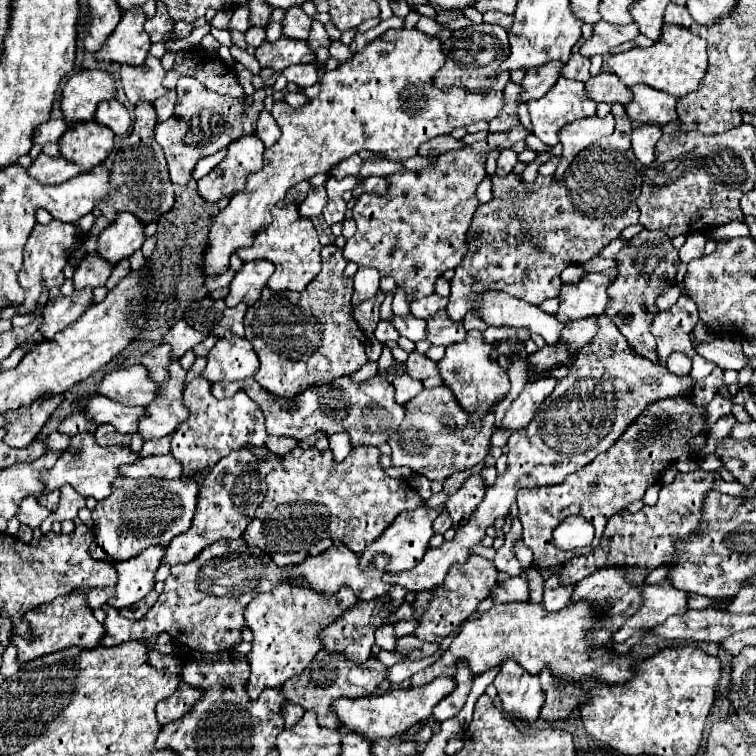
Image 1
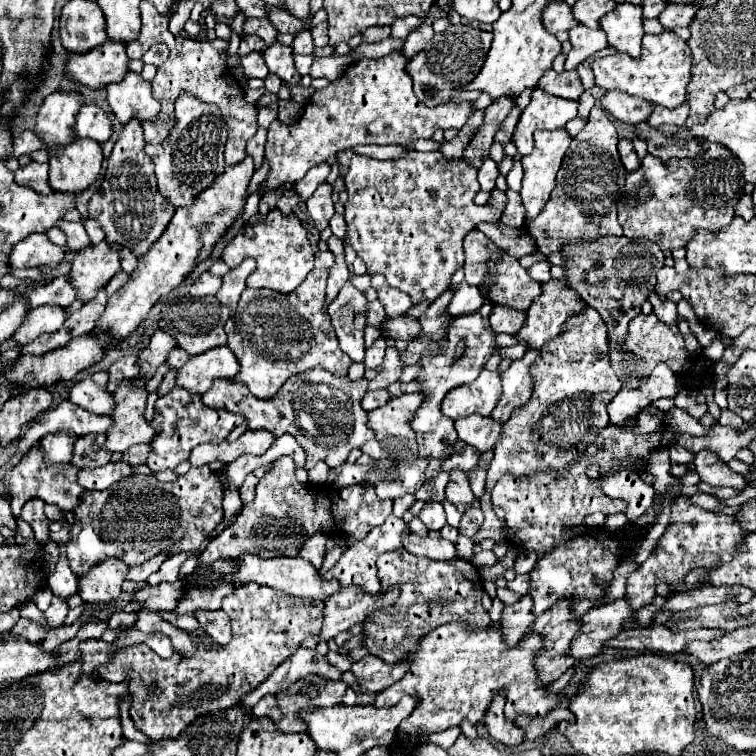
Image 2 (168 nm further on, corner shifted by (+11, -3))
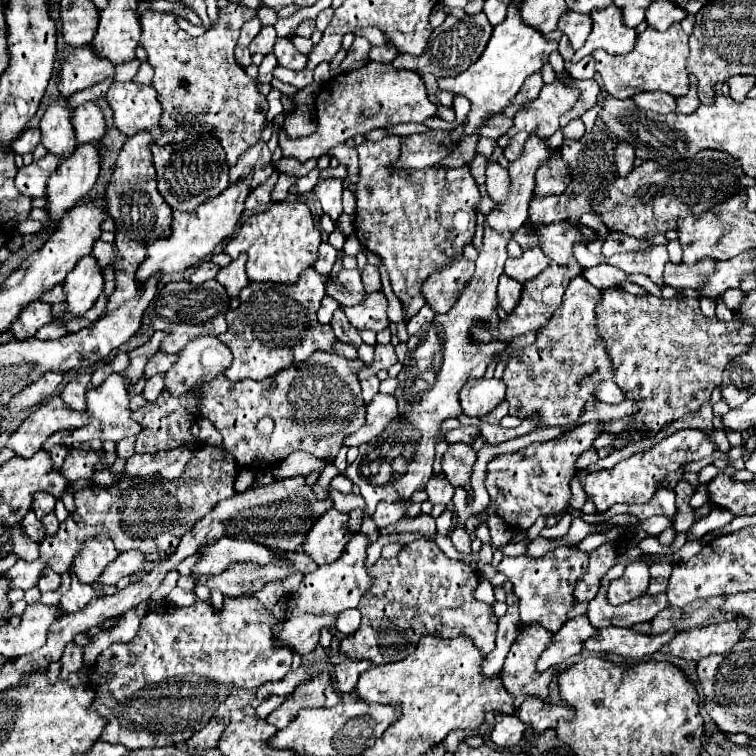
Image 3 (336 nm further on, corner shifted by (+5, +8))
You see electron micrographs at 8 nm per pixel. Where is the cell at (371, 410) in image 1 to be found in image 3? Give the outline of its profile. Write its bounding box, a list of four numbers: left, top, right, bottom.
[200,353,366,467]

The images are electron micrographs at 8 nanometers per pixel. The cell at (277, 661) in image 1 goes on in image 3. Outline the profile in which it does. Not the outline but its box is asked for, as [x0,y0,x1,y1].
[94,573,302,749]

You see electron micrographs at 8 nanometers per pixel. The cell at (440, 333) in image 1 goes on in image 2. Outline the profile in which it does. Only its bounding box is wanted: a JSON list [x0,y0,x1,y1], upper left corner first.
[380,316,420,342]

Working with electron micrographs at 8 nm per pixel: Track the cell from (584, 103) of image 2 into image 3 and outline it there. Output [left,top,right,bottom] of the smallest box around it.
[564,117,584,139]

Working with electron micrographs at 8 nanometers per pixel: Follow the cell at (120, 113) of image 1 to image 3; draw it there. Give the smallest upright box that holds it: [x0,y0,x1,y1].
[72,101,106,143]

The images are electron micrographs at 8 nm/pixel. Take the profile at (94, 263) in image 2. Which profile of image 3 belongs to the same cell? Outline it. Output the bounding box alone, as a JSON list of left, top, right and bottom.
[64,255,104,319]

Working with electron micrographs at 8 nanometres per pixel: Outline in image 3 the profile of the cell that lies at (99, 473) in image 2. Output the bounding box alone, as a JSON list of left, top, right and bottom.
[60,449,106,481]

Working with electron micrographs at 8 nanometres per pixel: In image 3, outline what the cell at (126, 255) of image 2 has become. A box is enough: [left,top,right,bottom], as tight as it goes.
[94,241,116,267]

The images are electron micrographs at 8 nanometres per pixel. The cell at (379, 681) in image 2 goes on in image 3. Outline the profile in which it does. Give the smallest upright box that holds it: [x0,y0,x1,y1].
[334,659,374,693]

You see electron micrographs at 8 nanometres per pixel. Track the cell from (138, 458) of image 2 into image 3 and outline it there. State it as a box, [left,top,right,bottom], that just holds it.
[116,437,136,459]

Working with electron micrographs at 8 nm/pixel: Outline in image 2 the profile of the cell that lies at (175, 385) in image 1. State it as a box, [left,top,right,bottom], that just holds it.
[104,380,156,452]

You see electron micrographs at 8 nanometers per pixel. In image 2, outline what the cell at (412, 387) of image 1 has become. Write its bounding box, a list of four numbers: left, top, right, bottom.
[362,390,390,412]

